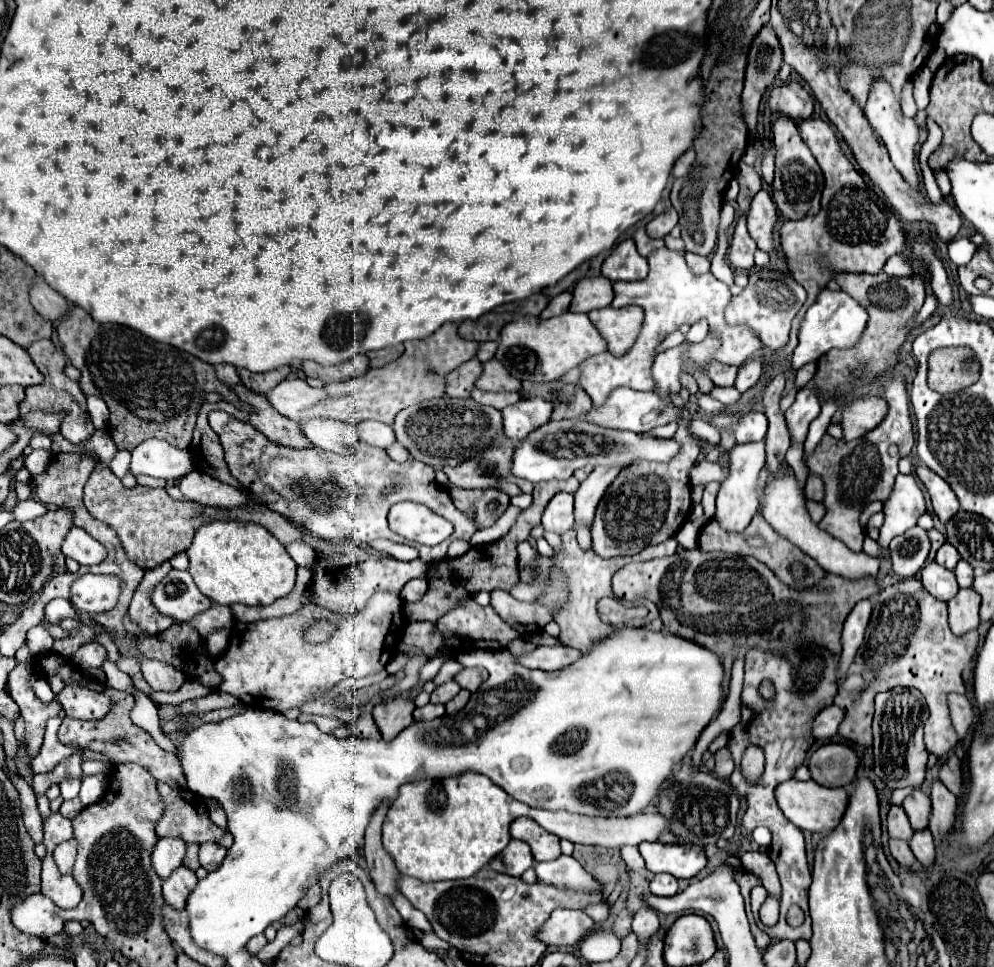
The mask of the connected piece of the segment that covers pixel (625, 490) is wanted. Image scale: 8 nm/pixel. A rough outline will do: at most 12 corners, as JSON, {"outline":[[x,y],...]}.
{"outline":[[700,447],[622,469],[592,527],[600,557],[670,539],[692,511]]}

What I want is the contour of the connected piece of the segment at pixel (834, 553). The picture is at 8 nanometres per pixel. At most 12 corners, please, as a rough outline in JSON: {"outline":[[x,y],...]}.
{"outline":[[796,475],[764,489],[762,517],[844,579],[876,577],[880,561],[850,551],[806,511]]}

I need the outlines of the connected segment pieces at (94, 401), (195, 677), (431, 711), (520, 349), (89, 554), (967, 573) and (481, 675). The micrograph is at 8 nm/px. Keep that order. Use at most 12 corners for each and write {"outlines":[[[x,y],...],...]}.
{"outlines":[[[88,397],[94,429],[104,429],[110,413],[102,399]],[[190,623],[138,637],[138,655],[218,689],[222,677]],[[424,705],[414,709],[416,721],[442,717],[444,705]],[[586,313],[518,317],[496,359],[520,381],[554,381],[606,341]],[[72,527],[62,553],[80,565],[98,565],[106,547]],[[958,561],[954,569],[960,587],[972,587],[972,567]],[[464,669],[454,677],[472,693],[484,683],[482,669]]]}

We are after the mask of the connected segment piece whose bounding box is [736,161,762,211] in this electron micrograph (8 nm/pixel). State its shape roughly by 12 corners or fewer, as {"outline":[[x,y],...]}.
{"outline":[[740,161],[740,209],[748,209],[762,189],[762,177]]}

